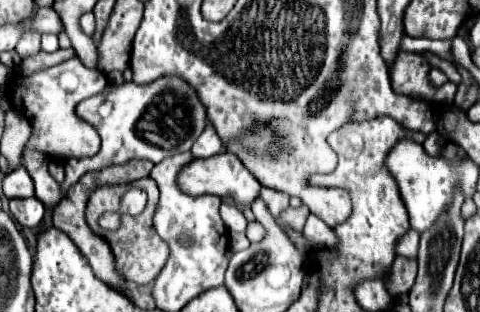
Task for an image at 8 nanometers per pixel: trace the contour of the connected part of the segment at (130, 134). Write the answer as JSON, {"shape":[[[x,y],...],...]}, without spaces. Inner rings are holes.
{"shape":[[[164,75],[148,85],[108,85],[102,93],[84,99],[76,107],[76,113],[100,133],[102,147],[94,157],[72,157],[64,163],[66,177],[60,183],[62,195],[66,195],[66,191],[88,171],[98,171],[112,163],[126,163],[130,159],[160,163],[170,155],[190,151],[208,123],[206,107],[202,107],[196,89],[192,89],[184,79],[178,79],[178,75]]]}

